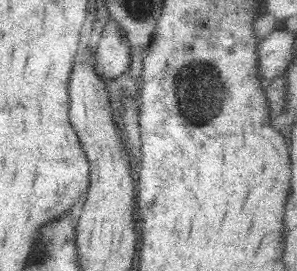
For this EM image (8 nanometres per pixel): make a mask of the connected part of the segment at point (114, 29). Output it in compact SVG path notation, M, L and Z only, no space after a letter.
M109 21L101 32L94 55L94 67L104 80L117 80L128 71L130 48L125 32L115 21Z

